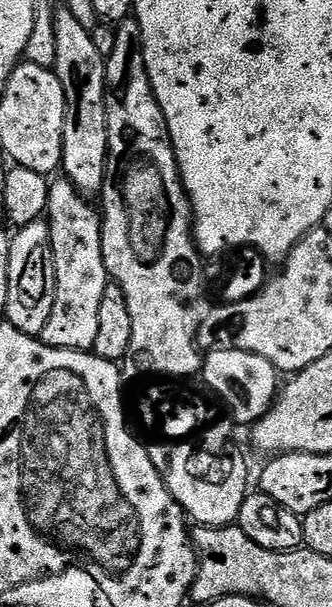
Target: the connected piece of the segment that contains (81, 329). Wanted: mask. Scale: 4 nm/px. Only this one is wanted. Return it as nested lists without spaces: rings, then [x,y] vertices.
[[[62,176],[51,181],[48,192],[48,204],[45,217],[50,224],[50,247],[54,257],[54,303],[52,316],[48,316],[48,324],[44,324],[40,340],[45,346],[54,346],[57,350],[93,351],[96,344],[96,332],[100,328],[100,299],[104,296],[104,288],[108,285],[108,275],[104,256],[102,255],[102,219],[99,211],[90,207],[91,199],[80,193],[69,178]]]

